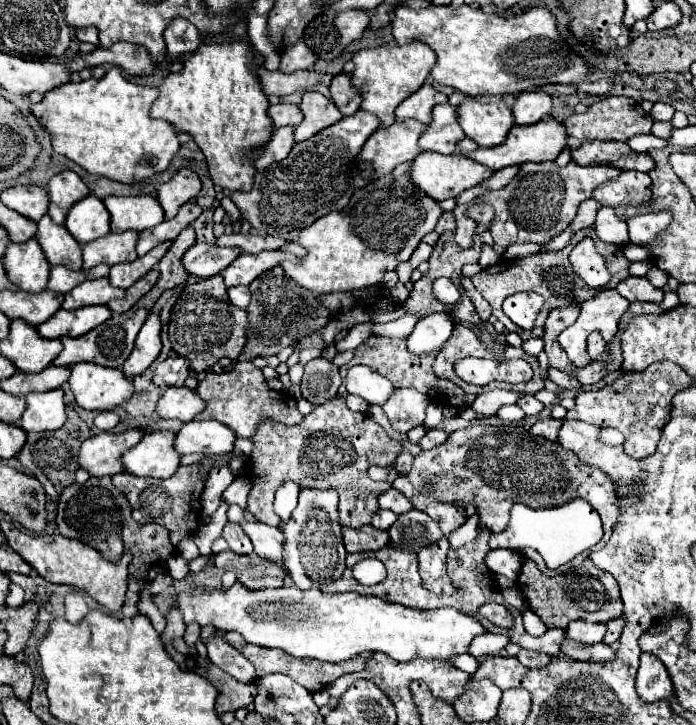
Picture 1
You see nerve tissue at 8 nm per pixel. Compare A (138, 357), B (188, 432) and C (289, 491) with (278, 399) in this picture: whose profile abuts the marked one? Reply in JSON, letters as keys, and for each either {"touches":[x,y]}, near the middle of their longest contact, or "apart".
{"A":"apart","B":{"touches":[219,422]},"C":"apart"}

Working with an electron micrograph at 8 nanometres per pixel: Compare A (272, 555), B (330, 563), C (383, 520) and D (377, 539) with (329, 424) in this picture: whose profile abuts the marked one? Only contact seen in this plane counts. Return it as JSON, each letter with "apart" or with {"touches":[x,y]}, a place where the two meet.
{"A":{"touches":[267,524]},"B":{"touches":[338,499]},"C":{"touches":[373,515]},"D":{"touches":[355,528]}}

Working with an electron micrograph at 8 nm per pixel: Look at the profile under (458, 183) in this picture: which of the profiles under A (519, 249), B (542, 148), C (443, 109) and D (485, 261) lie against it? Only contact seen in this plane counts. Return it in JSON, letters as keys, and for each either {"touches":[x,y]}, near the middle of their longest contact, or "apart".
{"A":"apart","B":{"touches":[477,162]},"C":{"touches":[439,152]},"D":"apart"}

